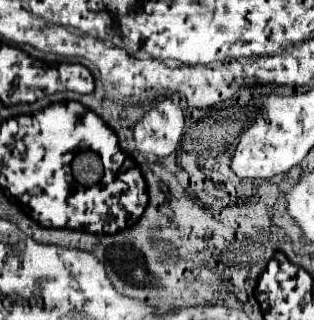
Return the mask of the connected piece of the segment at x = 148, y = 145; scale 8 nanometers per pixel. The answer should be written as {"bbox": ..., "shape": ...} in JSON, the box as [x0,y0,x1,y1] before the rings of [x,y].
{"bbox":[133,94,183,158],"shape":[[[171,94],[163,98],[155,108],[151,108],[133,128],[137,150],[143,154],[153,154],[165,158],[175,152],[183,136],[183,110],[179,106],[179,96]]]}

